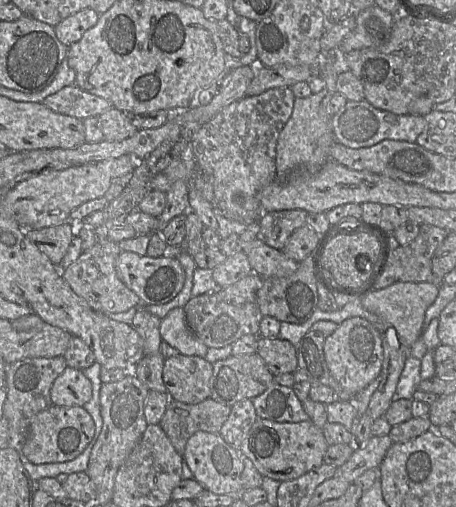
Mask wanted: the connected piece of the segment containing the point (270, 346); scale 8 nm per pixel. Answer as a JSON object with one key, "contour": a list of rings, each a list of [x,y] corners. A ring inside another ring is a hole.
{"contour":[[[259,337],[257,354],[275,376],[294,373],[298,369],[296,347],[287,340]]]}

